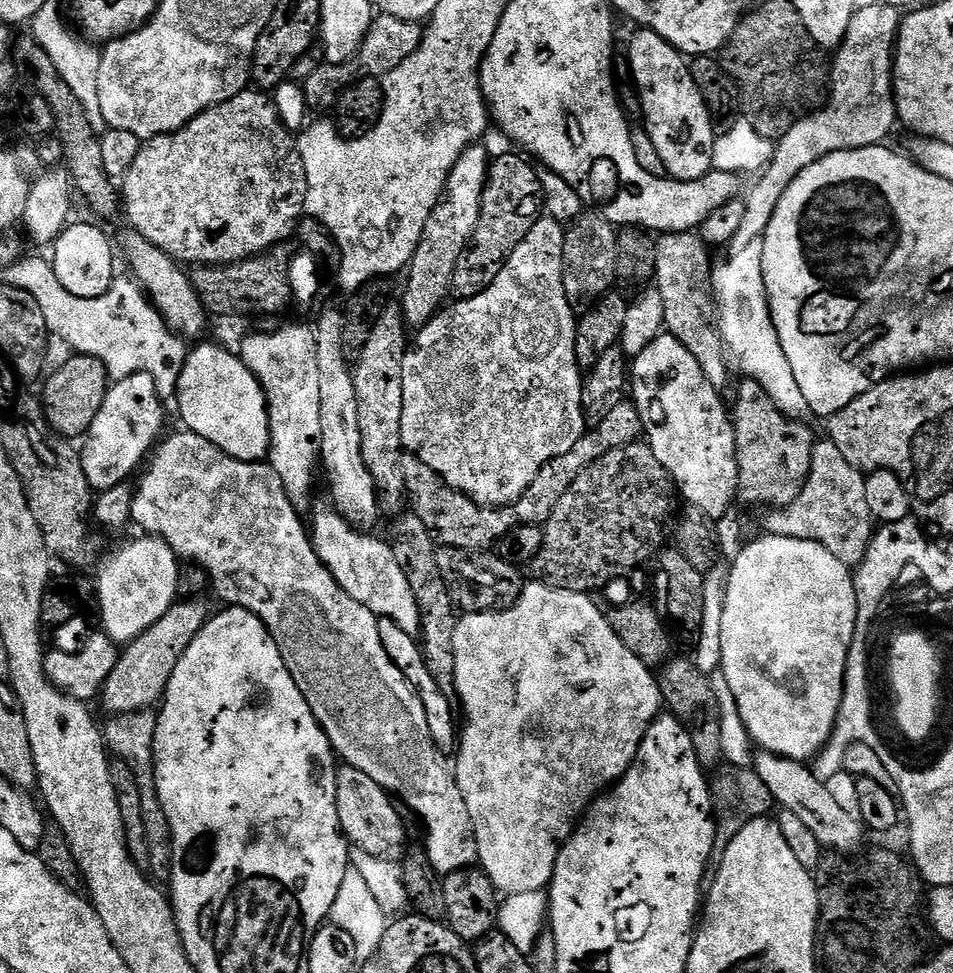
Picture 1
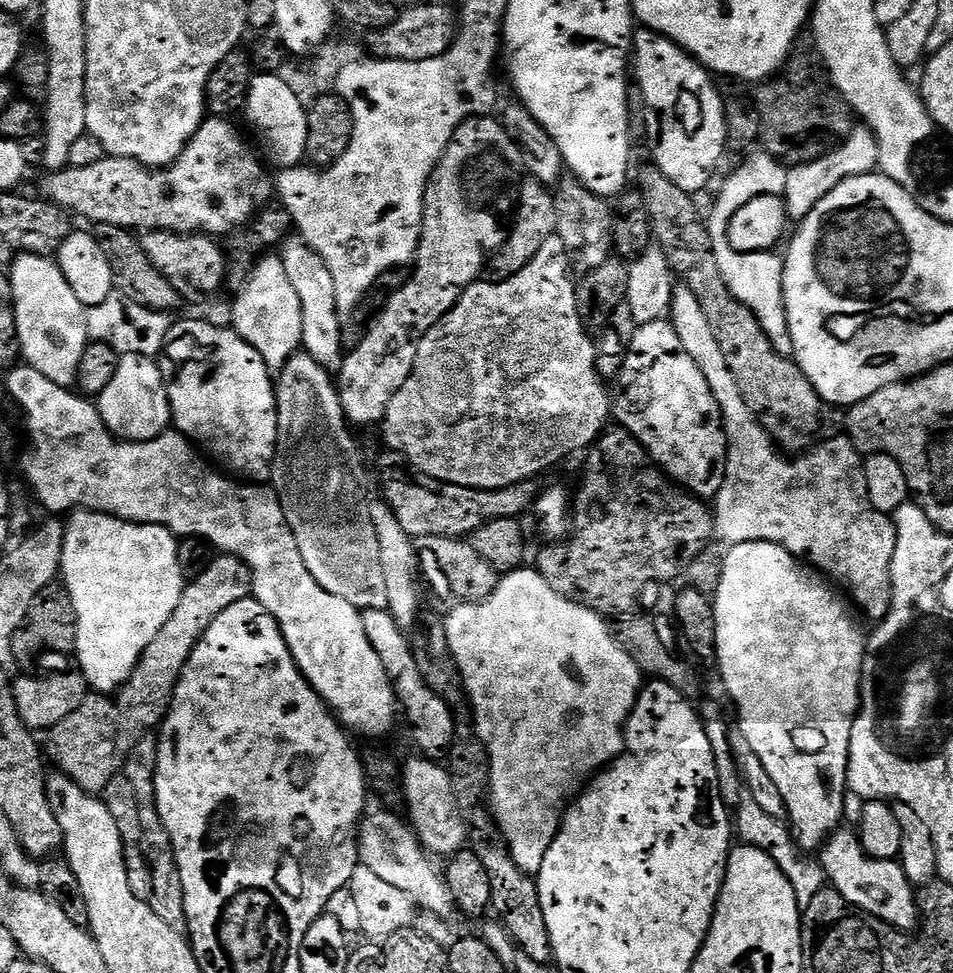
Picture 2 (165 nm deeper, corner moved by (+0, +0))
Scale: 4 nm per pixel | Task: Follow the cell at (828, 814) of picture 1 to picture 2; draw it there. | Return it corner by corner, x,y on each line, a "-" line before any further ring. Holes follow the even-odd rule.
837,830
828,837
818,860
822,863
827,883
835,888
846,902
874,914
892,928
912,930
918,924
918,896
914,885
896,860
875,860
866,854
855,831

